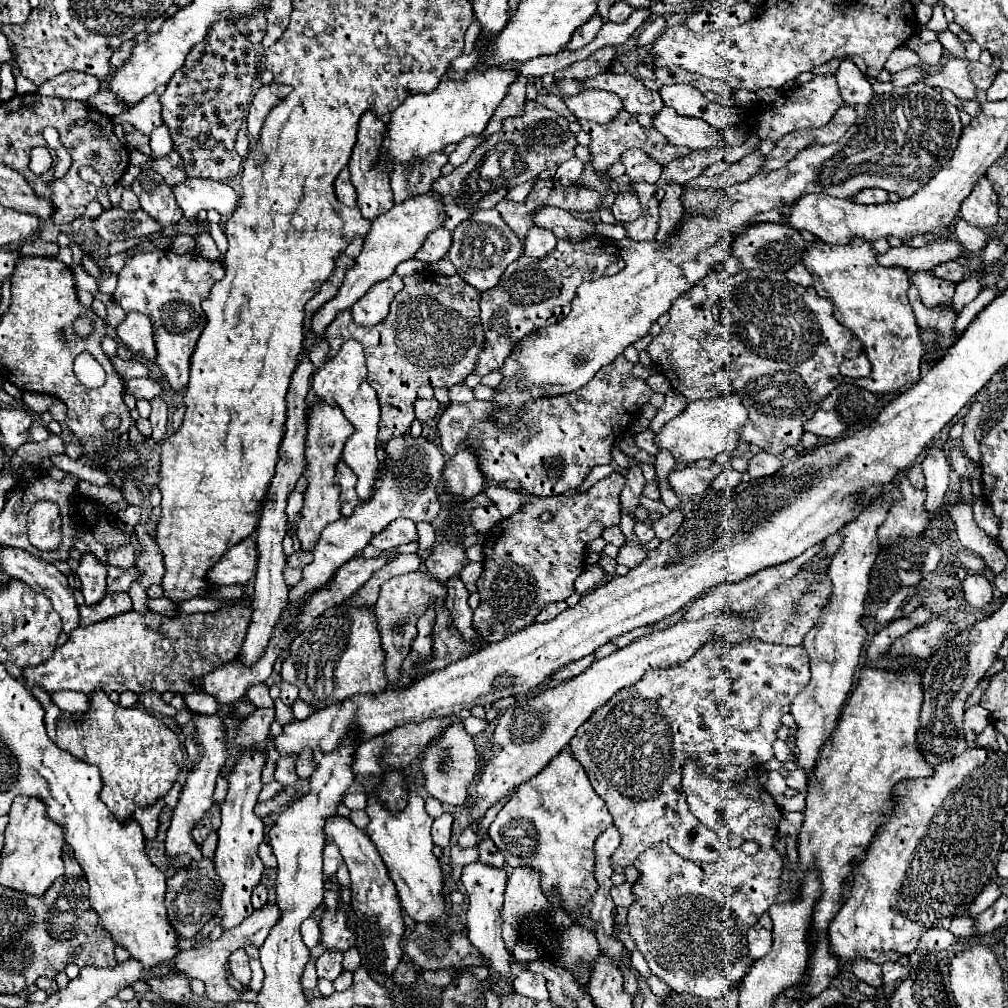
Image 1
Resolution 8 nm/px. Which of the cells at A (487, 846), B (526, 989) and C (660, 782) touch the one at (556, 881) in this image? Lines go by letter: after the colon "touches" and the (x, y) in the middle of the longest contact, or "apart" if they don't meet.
A: touches (498, 849)
B: apart
C: touches (591, 784)

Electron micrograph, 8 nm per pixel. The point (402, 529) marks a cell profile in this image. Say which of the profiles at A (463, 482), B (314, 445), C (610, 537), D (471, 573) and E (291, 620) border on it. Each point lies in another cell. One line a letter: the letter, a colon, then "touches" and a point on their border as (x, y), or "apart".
A: apart
B: apart
C: apart
D: apart
E: touches (389, 523)

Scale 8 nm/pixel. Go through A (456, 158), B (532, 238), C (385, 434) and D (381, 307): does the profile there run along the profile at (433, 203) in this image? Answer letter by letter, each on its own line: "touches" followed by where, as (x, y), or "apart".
A: apart
B: apart
C: touches (334, 318)
D: touches (369, 288)

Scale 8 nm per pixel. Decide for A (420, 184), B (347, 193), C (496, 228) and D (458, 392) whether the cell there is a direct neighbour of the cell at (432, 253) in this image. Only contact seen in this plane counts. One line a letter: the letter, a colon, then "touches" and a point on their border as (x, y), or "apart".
A: apart
B: apart
C: touches (450, 244)
D: apart

